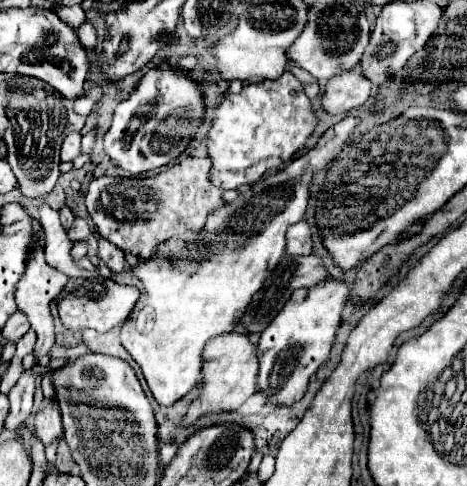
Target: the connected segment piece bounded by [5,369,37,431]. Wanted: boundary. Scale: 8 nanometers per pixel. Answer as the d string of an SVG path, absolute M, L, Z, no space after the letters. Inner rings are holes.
M25 369L17 385L9 393L9 415L5 419L7 429L17 429L33 409L33 393L35 393L35 377L32 369Z

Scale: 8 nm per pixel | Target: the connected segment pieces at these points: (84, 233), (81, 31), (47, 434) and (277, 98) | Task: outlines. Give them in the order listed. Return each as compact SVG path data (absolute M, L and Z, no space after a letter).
M75 219L73 227L67 231L67 235L69 235L71 241L89 241L89 243L97 237L97 235L89 229L87 221L83 221L83 219Z
M83 23L77 29L77 37L79 37L83 47L93 47L97 43L97 31L95 31L95 27L91 23Z
M41 409L35 415L35 435L43 441L43 445L49 445L55 439L63 437L63 423L59 409Z
M285 71L273 81L247 83L237 95L225 93L213 113L213 127L205 135L207 155L211 159L211 183L219 189L253 185L267 171L275 171L287 163L311 137L315 125L317 119L311 101L291 71Z

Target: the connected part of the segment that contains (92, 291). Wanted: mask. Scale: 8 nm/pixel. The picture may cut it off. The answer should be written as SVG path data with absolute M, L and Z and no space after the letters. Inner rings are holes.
M87 279L73 291L65 293L59 301L59 317L61 323L71 329L71 331L81 331L81 329L95 329L97 333L107 333L109 329L121 325L127 321L127 315L131 313L131 307L137 303L139 291L129 285L119 285L111 279Z

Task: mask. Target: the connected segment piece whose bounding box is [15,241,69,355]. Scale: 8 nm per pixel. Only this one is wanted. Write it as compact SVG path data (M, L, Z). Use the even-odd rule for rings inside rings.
M33 243L29 257L27 257L27 265L25 265L25 273L17 283L17 291L15 291L15 301L19 311L23 311L31 323L31 329L37 331L37 345L35 345L35 353L37 355L47 355L47 351L53 347L55 343L55 331L53 331L53 317L49 311L49 303L61 295L61 291L65 291L69 283L69 277L63 275L61 271L55 271L53 267L47 265L45 257L43 257L43 245L41 243Z

